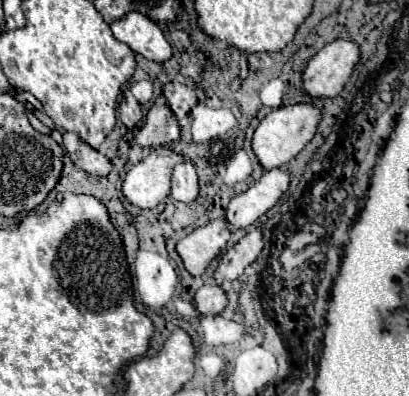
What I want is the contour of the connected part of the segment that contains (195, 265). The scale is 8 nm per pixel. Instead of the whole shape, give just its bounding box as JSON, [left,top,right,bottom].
[177,218,235,276]

